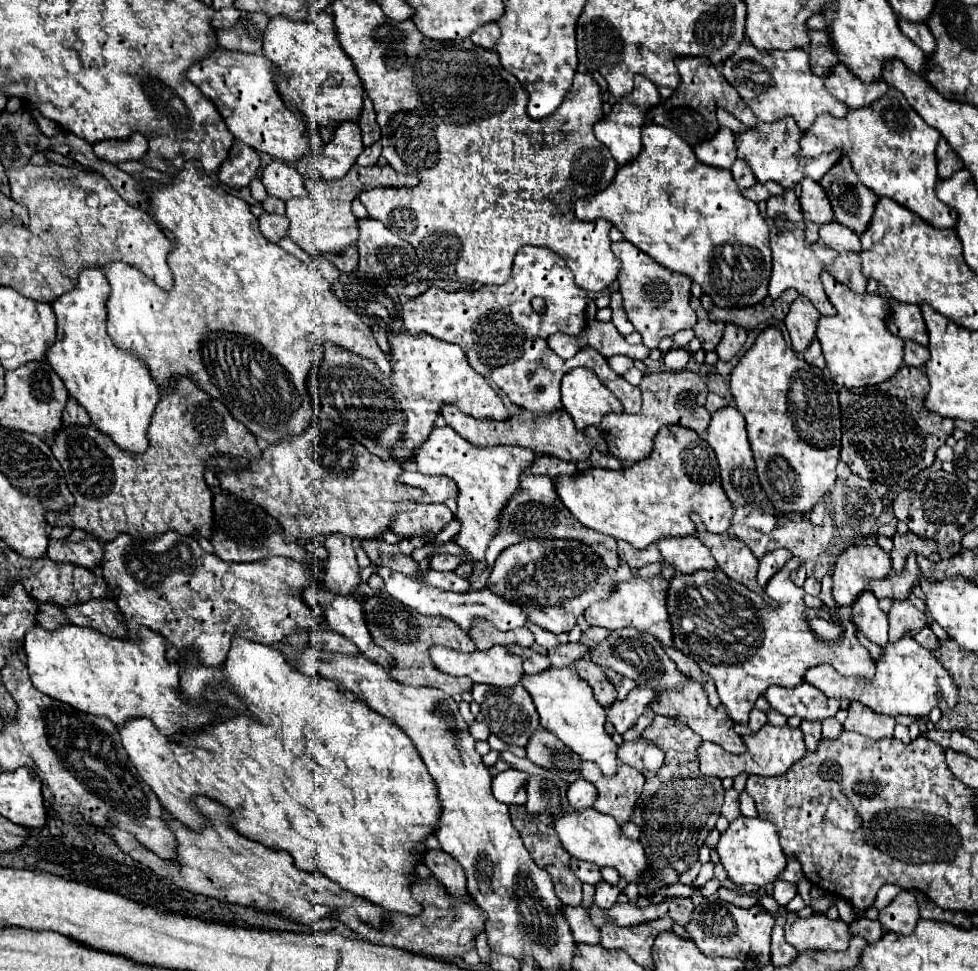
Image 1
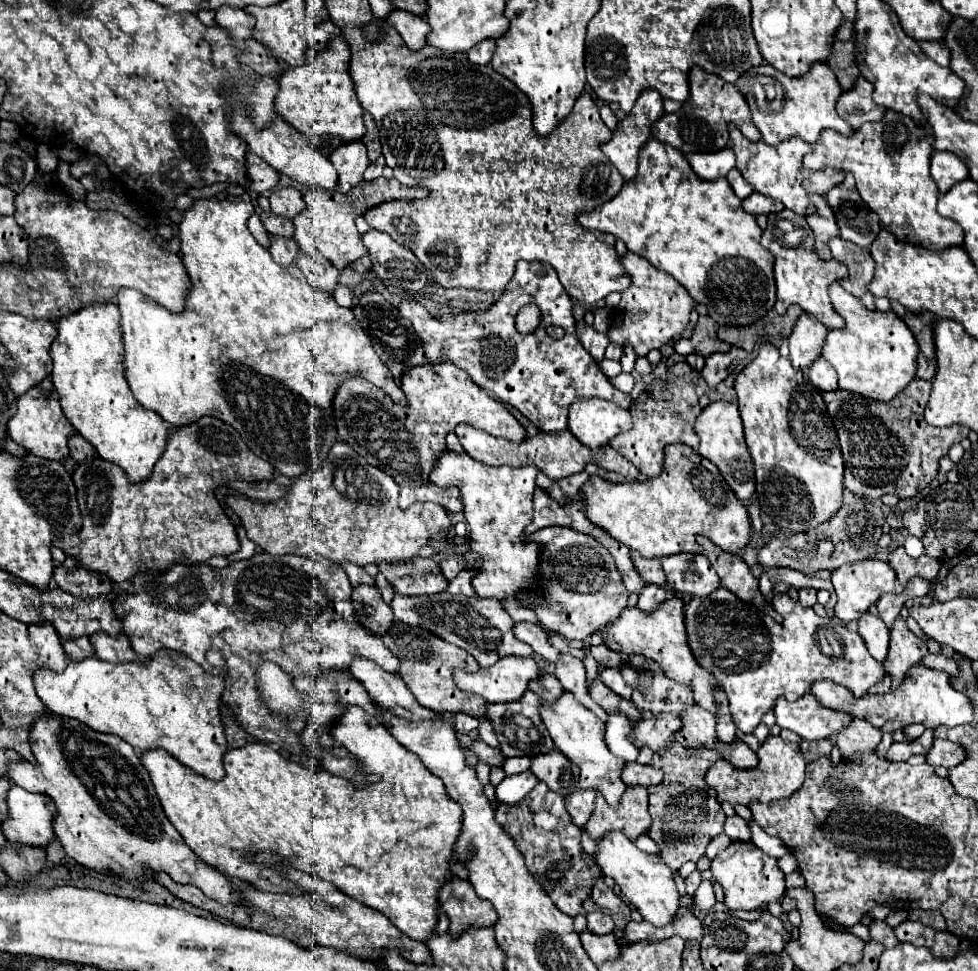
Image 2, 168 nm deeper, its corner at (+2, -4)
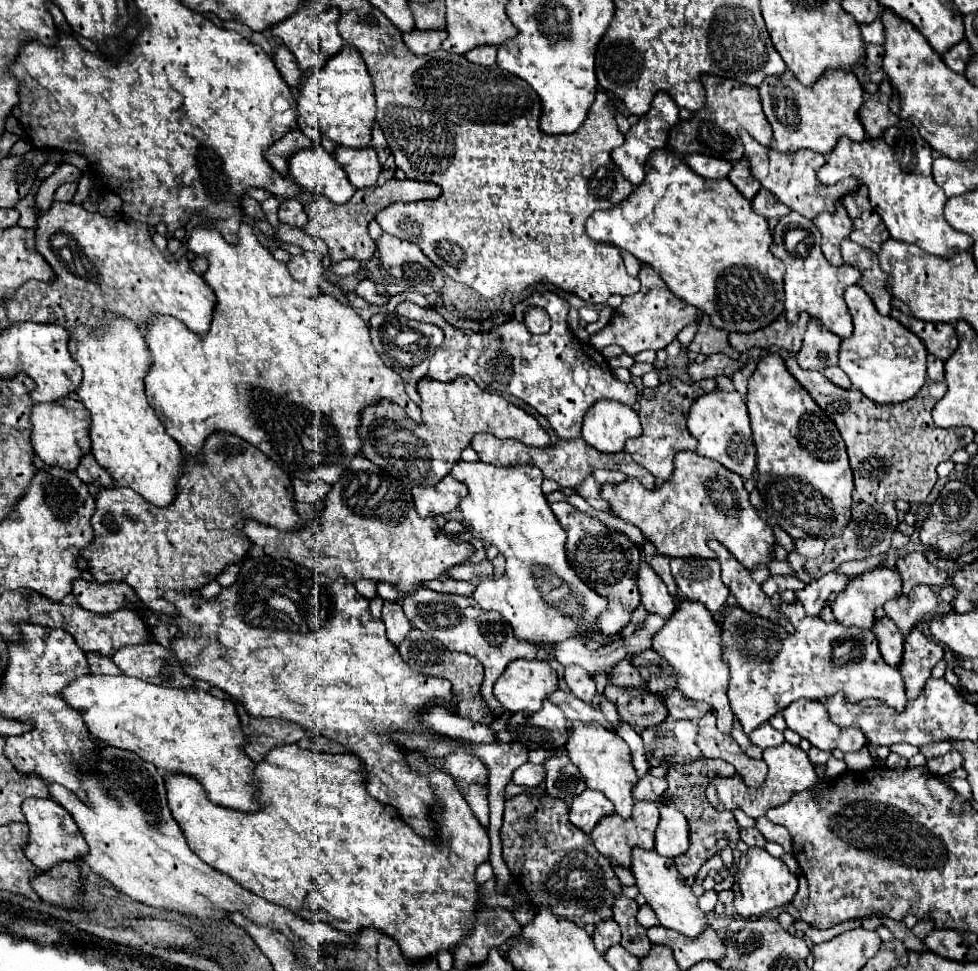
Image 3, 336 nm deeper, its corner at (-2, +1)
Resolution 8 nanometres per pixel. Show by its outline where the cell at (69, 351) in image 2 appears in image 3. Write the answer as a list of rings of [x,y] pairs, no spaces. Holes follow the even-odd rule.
[[[114,318],[110,326],[90,330],[80,326],[72,330],[72,356],[84,370],[82,386],[76,398],[90,410],[92,456],[108,470],[118,486],[132,488],[154,506],[170,506],[176,496],[176,482],[182,476],[184,454],[158,420],[146,400],[144,376],[150,370],[152,356],[138,326],[126,318]]]

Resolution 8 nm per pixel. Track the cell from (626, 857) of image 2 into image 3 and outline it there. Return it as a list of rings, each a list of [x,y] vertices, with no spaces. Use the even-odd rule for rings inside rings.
[[[634,848],[632,850],[632,874],[636,876],[636,886],[638,886],[640,894],[654,908],[654,912],[664,928],[676,930],[688,938],[696,938],[706,928],[710,928],[706,914],[698,906],[698,898],[692,894],[692,888],[684,882],[684,876],[678,874],[678,870],[674,868],[672,858],[662,858],[662,856],[658,856],[656,850]]]

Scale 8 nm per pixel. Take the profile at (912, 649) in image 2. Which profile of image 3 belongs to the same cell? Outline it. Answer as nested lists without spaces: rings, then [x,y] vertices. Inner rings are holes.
[[[914,630],[906,636],[900,674],[906,682],[908,700],[914,700],[918,692],[922,692],[932,668],[942,660],[942,656],[944,650],[934,640],[928,640],[920,630]]]

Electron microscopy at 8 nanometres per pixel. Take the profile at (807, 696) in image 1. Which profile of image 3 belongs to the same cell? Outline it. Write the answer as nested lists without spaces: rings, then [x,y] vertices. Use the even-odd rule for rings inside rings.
[[[798,700],[790,704],[782,714],[790,730],[798,732],[812,746],[826,752],[832,752],[838,748],[844,754],[848,754],[864,748],[868,742],[862,730],[836,726],[828,716],[826,706],[820,702]]]

